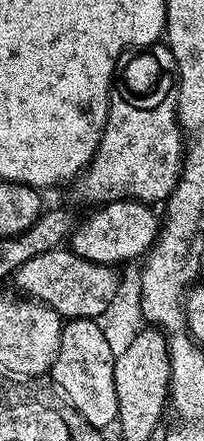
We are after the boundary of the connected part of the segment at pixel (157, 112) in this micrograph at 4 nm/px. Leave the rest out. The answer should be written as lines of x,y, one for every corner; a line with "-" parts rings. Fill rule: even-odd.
164,79
164,83
160,83
160,91
156,91
156,95
152,95
152,103
136,103
136,107
124,107
124,115
120,115
120,111
108,111
106,117
106,125
104,132
100,135
100,144
94,153
92,162
88,164
87,171
76,176
74,180
74,188
85,199
86,202
92,203
88,205
103,205
105,203
113,203
119,199
137,199
139,203
156,205
156,202
167,200
176,188
176,182
180,179
180,169
184,166
184,136
180,130
180,121
176,118
176,92
168,91
168,79

